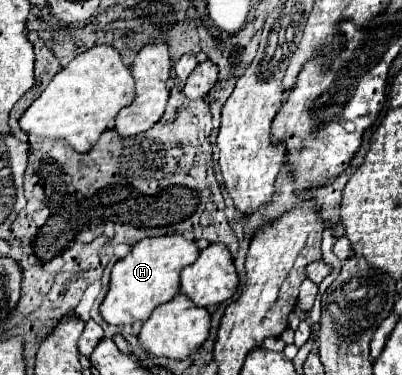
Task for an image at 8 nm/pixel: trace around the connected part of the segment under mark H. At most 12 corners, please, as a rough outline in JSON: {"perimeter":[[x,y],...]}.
{"perimeter":[[180,234],[144,238],[112,266],[100,314],[146,322],[198,258]]}

